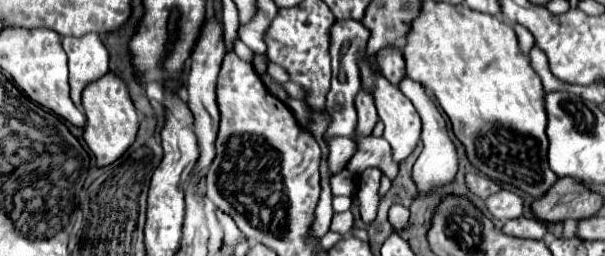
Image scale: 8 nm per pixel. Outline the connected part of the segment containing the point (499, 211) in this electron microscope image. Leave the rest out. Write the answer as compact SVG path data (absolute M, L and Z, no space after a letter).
M499 191L495 195L491 195L487 199L487 209L489 213L499 219L499 221L505 221L505 219L517 219L523 215L523 197L519 197L517 193L513 191Z

